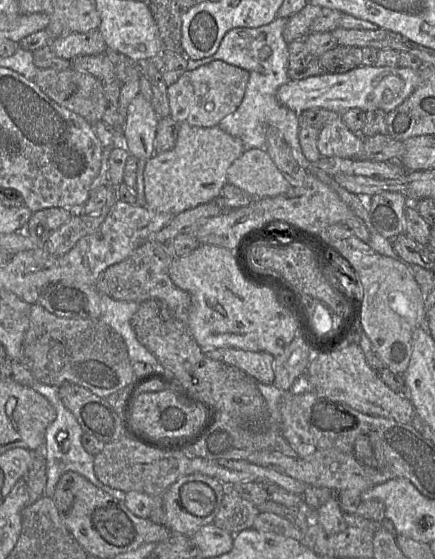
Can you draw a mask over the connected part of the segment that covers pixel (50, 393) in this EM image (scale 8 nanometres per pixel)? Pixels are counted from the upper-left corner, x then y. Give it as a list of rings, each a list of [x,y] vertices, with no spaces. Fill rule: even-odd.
[[[36,381],[32,388],[43,395],[55,408],[56,418],[47,427],[45,434],[46,446],[46,464],[47,464],[47,483],[45,486],[44,496],[52,498],[55,492],[57,483],[61,476],[69,471],[79,473],[89,480],[96,487],[102,489],[114,498],[123,501],[126,493],[113,489],[112,487],[101,482],[94,471],[94,456],[88,453],[82,445],[82,436],[84,434],[81,426],[76,420],[75,416],[64,406],[59,397],[59,387],[46,385]]]

